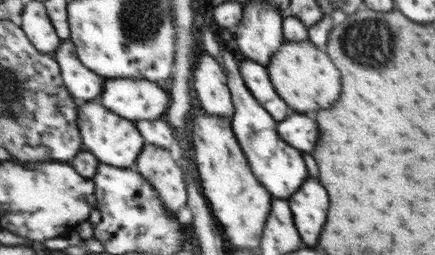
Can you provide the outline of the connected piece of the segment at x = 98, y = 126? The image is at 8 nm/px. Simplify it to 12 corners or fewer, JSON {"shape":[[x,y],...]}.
{"shape":[[100,100],[81,106],[85,150],[133,168],[144,133]]}

